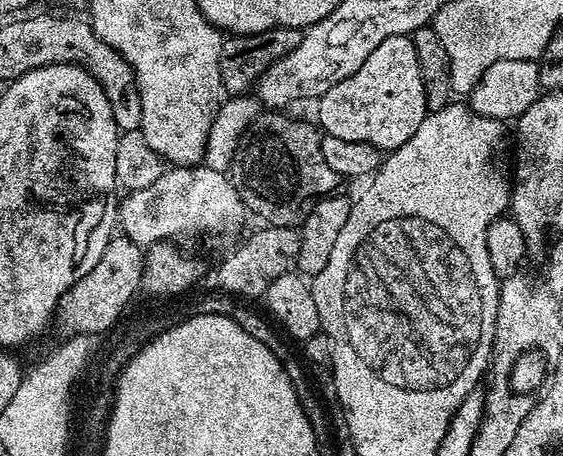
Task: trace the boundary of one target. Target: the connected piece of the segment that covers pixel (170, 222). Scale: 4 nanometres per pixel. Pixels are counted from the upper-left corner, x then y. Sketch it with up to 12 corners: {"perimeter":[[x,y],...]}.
{"perimeter":[[207,166],[165,170],[118,204],[141,246],[175,236],[239,237],[231,179]]}

